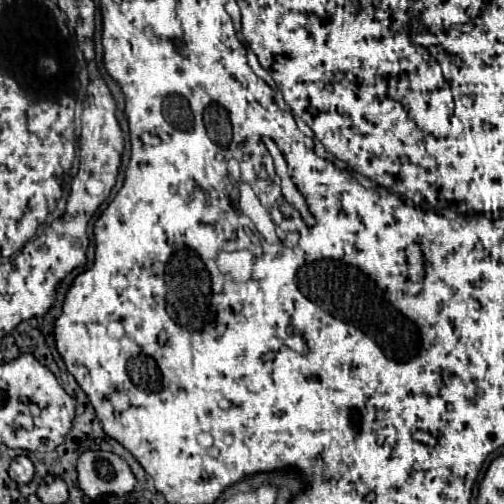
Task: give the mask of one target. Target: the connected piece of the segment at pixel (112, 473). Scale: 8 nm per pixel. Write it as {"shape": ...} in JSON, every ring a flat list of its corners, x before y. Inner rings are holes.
{"shape":[[87,450,77,460,79,488,97,498,101,494,123,496,135,488,135,476,129,464,113,452]]}

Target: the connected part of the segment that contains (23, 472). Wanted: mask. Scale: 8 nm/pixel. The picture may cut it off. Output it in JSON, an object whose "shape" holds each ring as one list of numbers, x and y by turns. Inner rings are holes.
{"shape":[[17,456,15,460,11,460,9,464,9,476,17,482,17,484,29,484,31,478,35,474,33,462,29,460,29,456]]}

